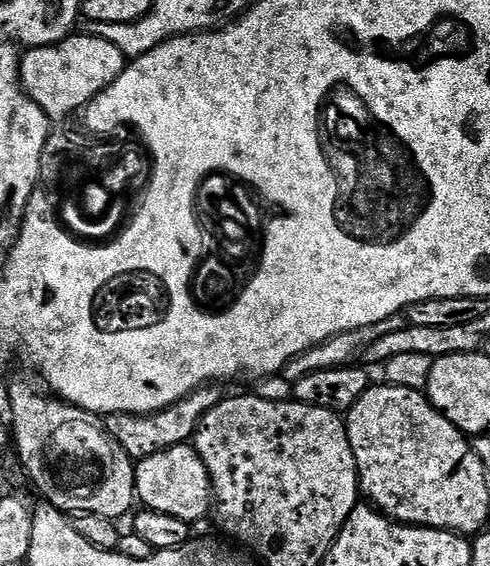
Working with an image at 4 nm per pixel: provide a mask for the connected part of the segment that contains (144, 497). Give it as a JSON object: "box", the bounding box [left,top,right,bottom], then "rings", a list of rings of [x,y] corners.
{"box":[136,443,213,526],"rings":[[[192,443],[171,446],[171,450],[163,450],[159,454],[151,454],[151,458],[136,461],[137,469],[137,500],[150,512],[171,514],[171,518],[183,518],[191,526],[196,525],[196,520],[201,520],[210,515],[213,499],[213,483],[209,477],[207,466],[203,458],[199,458],[196,448]]]}

